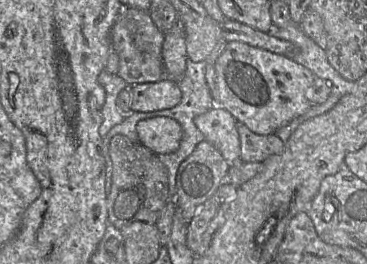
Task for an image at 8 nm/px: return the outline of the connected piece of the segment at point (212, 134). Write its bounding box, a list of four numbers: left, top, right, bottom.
[194,107,241,163]

